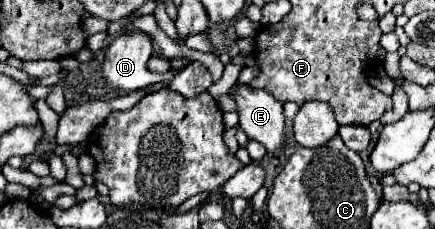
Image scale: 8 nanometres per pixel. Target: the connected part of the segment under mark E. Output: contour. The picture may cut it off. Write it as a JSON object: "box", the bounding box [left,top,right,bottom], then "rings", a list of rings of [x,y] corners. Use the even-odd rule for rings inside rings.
{"box":[234,84,284,152],"rings":[[[246,84],[238,86],[234,96],[238,104],[240,128],[250,140],[260,142],[268,152],[276,152],[284,144],[284,108],[266,90],[254,90]]]}

